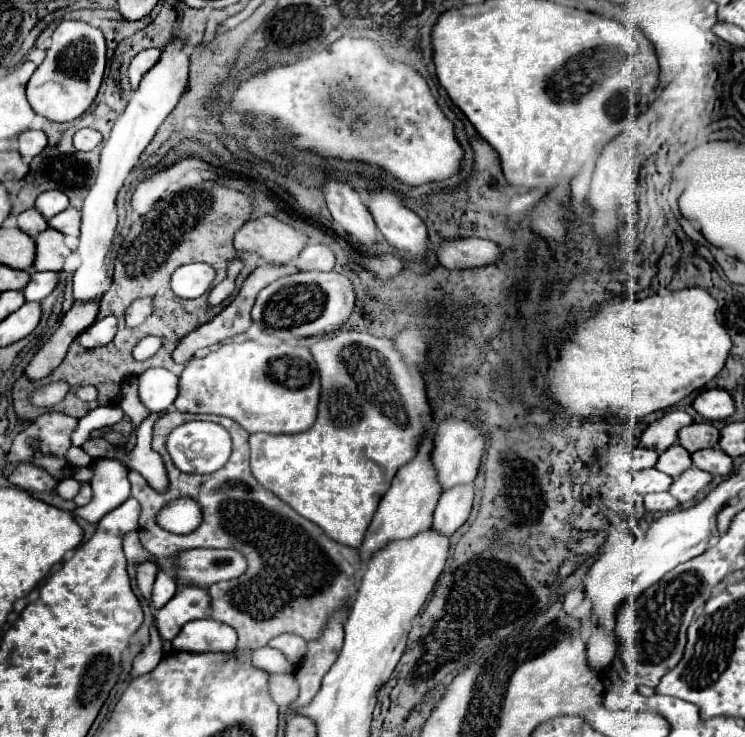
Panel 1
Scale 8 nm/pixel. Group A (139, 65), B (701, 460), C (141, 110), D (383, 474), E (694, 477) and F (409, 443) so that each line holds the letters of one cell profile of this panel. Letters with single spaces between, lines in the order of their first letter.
A
B
C
D F
E

